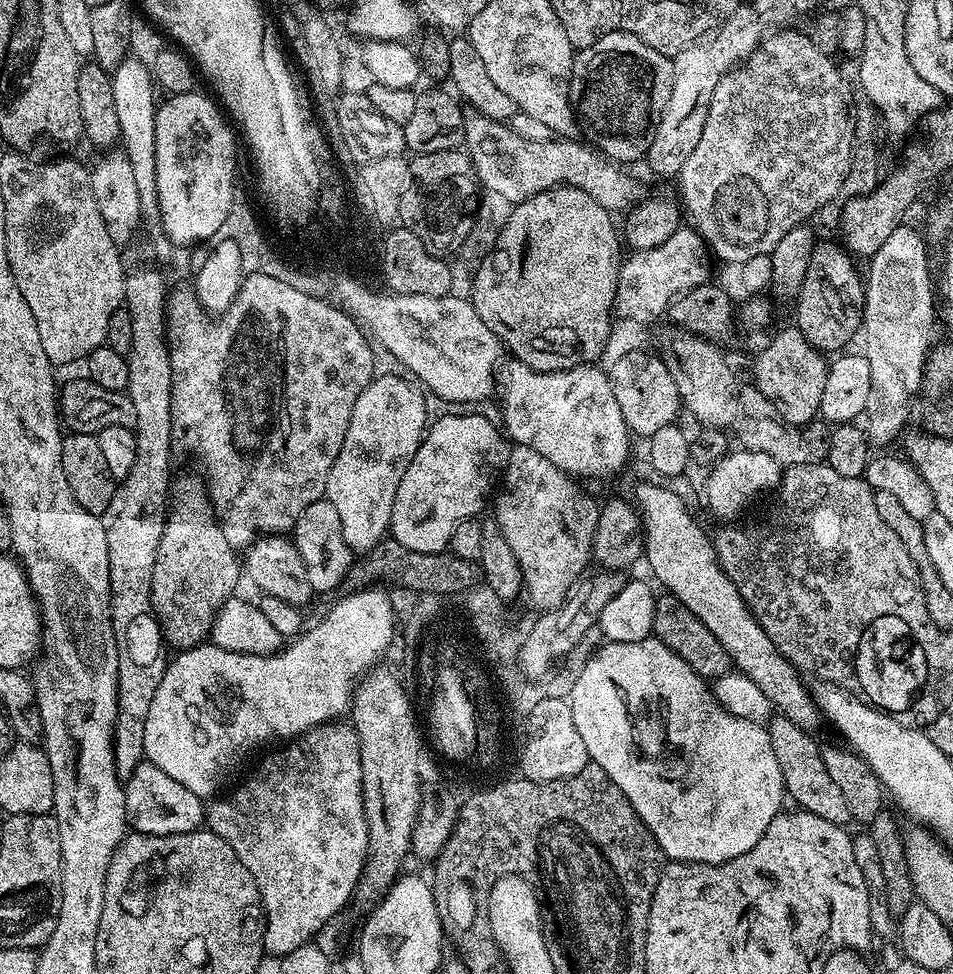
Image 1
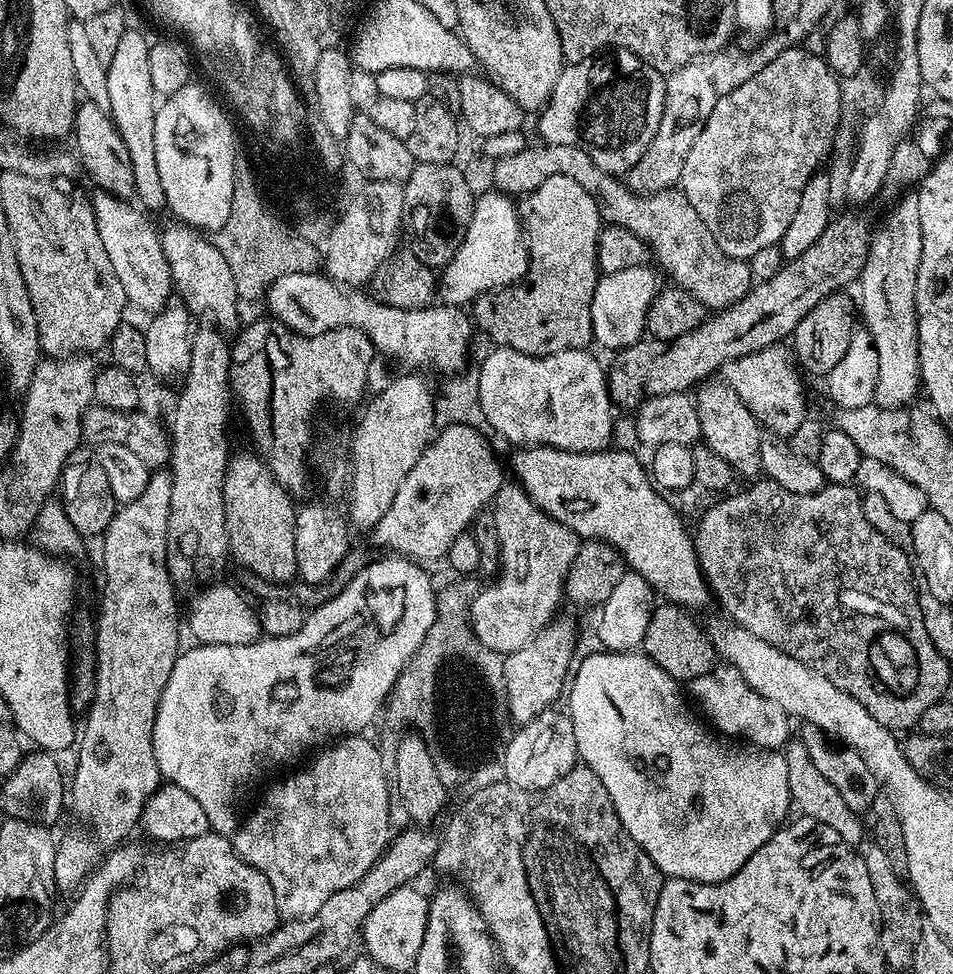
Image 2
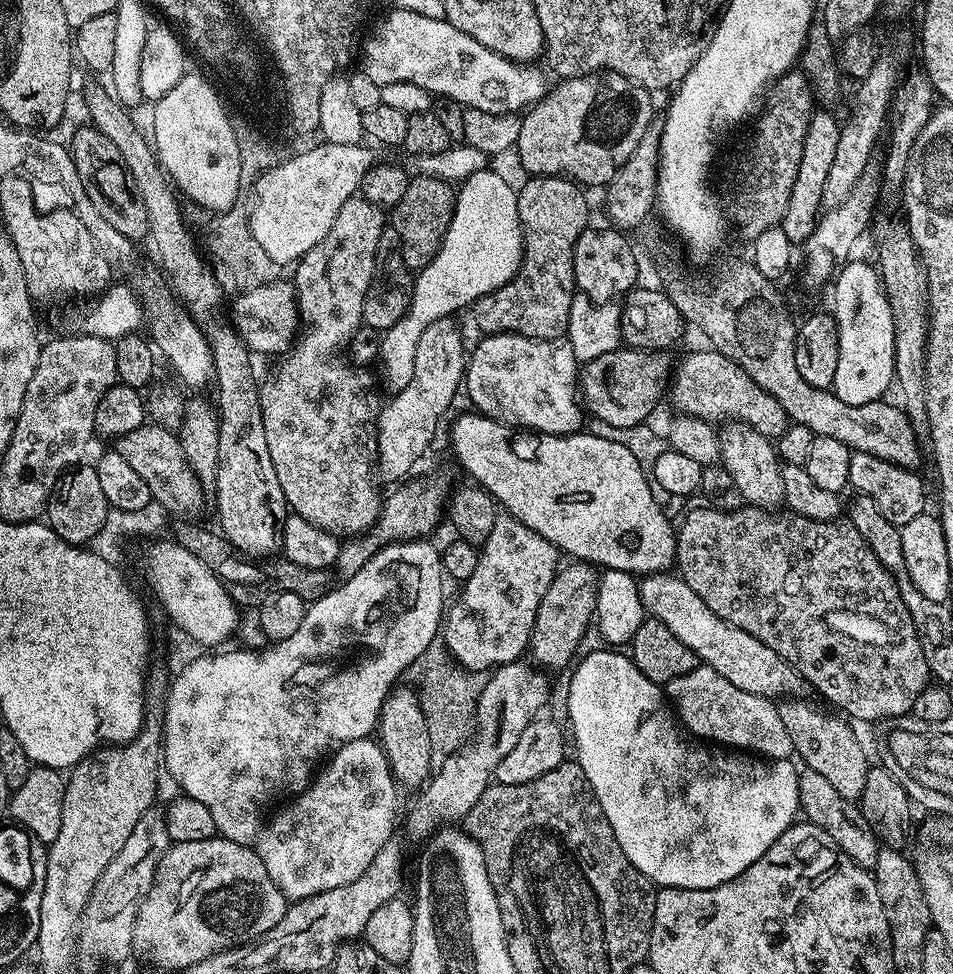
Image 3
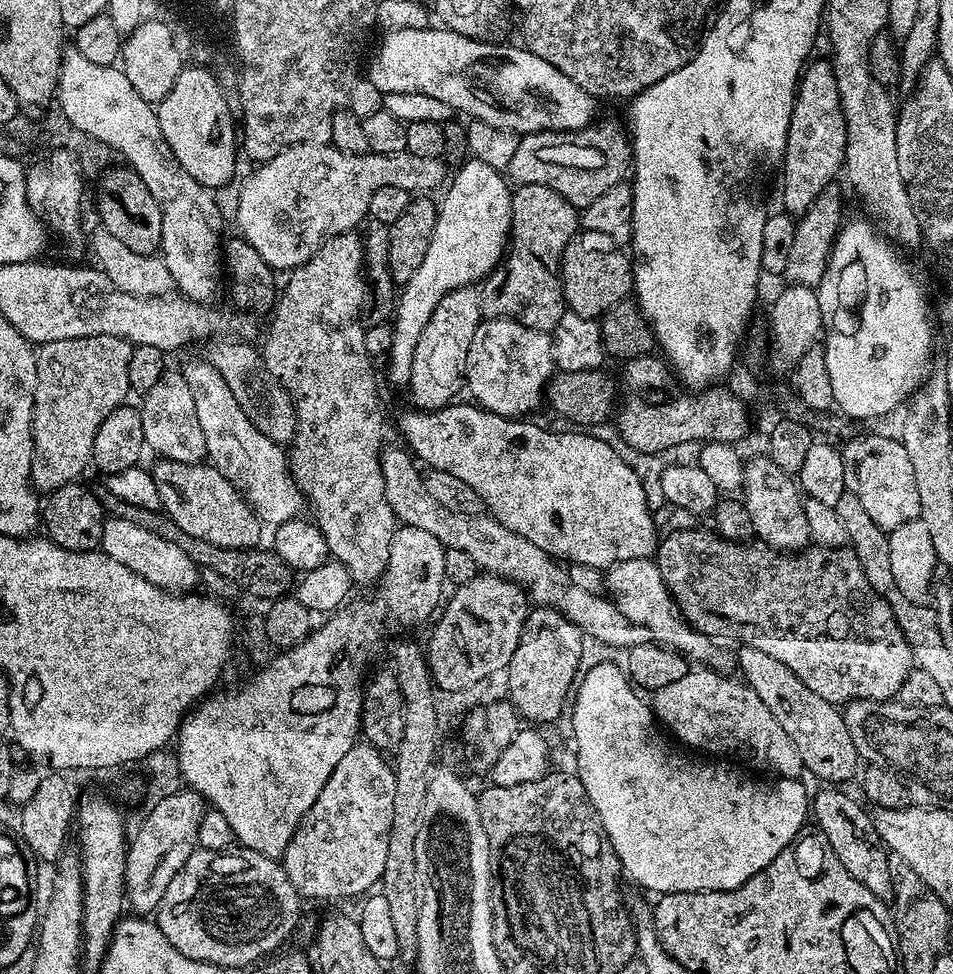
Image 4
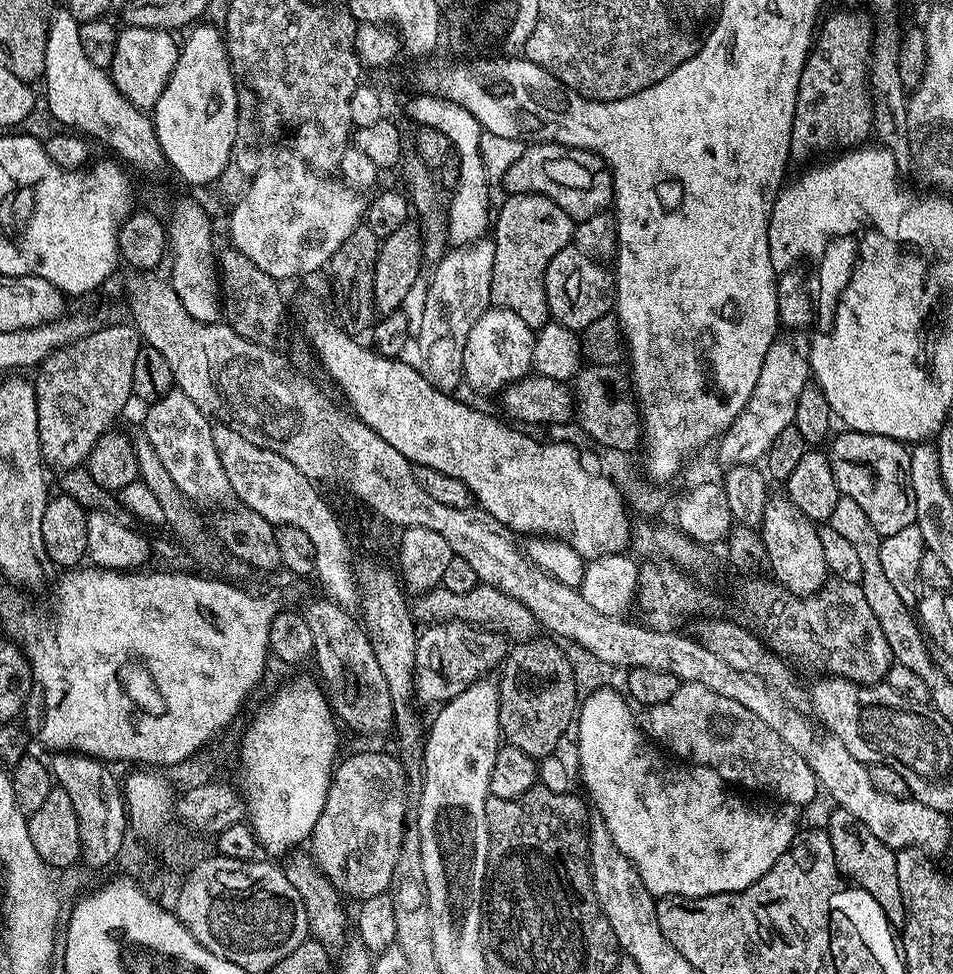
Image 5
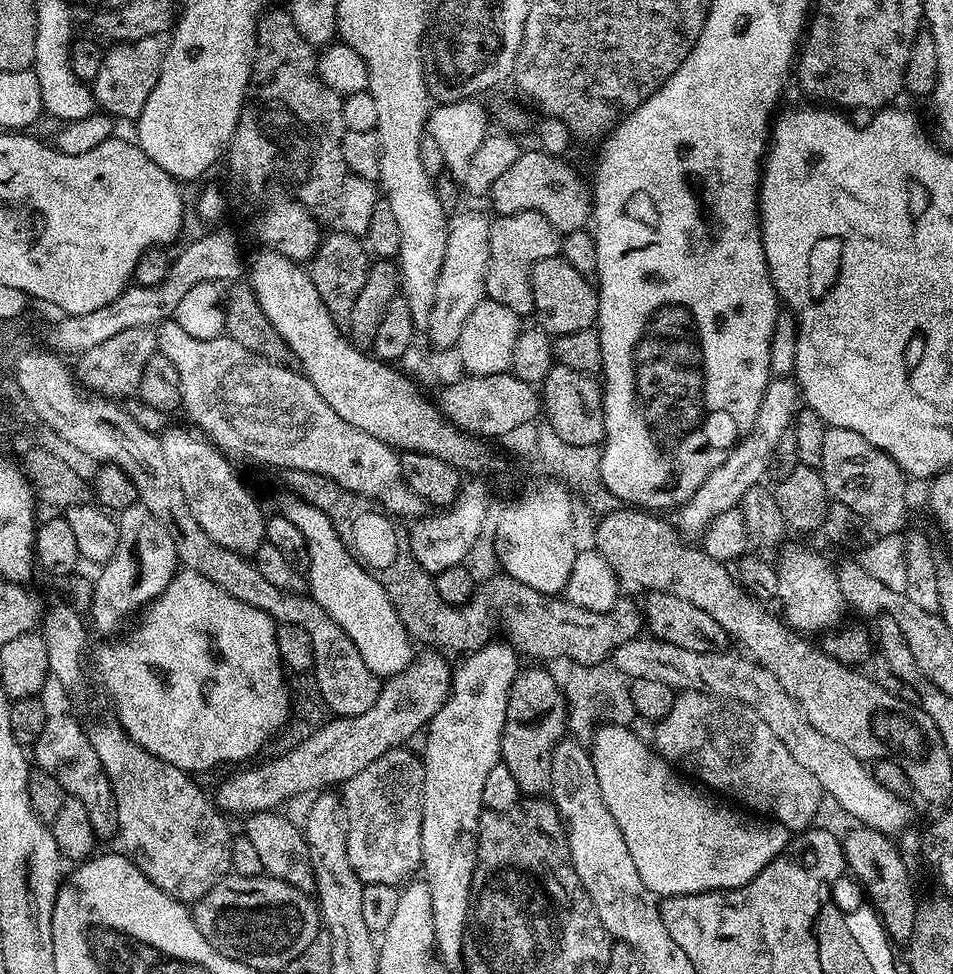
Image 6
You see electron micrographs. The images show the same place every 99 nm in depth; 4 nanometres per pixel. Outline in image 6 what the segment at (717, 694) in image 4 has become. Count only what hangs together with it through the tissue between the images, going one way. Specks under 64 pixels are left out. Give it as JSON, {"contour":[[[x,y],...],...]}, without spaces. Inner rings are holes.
{"contour":[[[681,691],[674,706],[670,706],[670,714],[659,720],[655,728],[655,751],[689,777],[697,776],[692,778],[699,781],[705,789],[716,794],[721,792],[724,795],[721,797],[745,809],[752,808],[748,810],[763,814],[779,824],[785,824],[789,830],[807,829],[815,821],[812,819],[820,808],[820,800],[822,801],[820,783],[816,781],[814,774],[810,774],[810,770],[806,770],[806,766],[794,759],[794,754],[790,754],[790,750],[782,746],[782,742],[778,742],[774,730],[770,730],[770,726],[766,726],[766,722],[762,722],[762,718],[758,718],[758,714],[754,714],[754,710],[744,704],[736,700],[723,700],[720,696],[711,696],[708,692]]]}

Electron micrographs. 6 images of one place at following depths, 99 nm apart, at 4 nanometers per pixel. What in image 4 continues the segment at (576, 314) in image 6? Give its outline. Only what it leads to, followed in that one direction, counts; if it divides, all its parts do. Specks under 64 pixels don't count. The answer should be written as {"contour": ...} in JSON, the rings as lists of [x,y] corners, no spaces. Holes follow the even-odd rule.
{"contour":[[[580,230],[570,238],[560,259],[560,281],[567,311],[594,320],[610,311],[616,303],[629,299],[633,291],[632,260],[629,253],[606,238],[606,234]]]}

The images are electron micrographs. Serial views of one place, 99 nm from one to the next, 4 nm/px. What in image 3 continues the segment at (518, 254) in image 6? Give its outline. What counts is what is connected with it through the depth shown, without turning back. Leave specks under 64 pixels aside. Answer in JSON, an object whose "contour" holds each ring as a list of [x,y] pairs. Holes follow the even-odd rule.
{"contour":[[[534,176],[525,179],[525,184],[515,193],[522,229],[523,258],[516,277],[506,286],[487,292],[471,305],[470,312],[476,315],[476,324],[481,333],[513,332],[531,340],[559,340],[567,333],[570,322],[570,306],[576,295],[574,278],[574,246],[589,227],[588,200],[583,196],[581,185],[562,176]]]}

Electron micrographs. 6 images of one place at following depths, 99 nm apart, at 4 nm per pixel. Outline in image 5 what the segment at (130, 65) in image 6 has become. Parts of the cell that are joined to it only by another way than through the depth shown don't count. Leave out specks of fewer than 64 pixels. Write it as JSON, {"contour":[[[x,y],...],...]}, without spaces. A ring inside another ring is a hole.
{"contour":[[[130,27],[117,35],[111,79],[117,90],[136,108],[151,110],[156,107],[158,98],[162,98],[162,90],[166,90],[166,82],[180,57],[181,45],[172,36],[175,35],[169,30]]]}

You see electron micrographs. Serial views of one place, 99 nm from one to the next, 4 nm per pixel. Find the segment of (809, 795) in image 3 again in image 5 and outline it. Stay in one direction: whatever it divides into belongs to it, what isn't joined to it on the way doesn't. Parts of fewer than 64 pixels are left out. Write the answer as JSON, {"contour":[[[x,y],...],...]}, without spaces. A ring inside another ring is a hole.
{"contour":[[[836,808],[828,816],[826,831],[830,838],[830,846],[834,850],[834,862],[836,863],[837,873],[841,877],[849,876],[851,883],[857,888],[866,890],[878,906],[886,914],[888,923],[893,929],[900,930],[904,927],[904,903],[902,902],[902,890],[898,887],[898,862],[896,861],[896,852],[887,848],[850,810]]]}

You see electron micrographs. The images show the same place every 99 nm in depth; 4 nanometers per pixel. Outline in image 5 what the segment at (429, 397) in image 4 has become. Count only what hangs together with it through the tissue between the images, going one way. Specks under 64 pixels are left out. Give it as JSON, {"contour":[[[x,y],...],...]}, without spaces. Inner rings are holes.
{"contour":[[[481,238],[475,240],[472,244],[453,247],[451,250],[445,251],[444,255],[439,260],[435,261],[432,272],[432,281],[428,284],[428,293],[424,296],[424,309],[420,312],[420,324],[418,320],[418,327],[414,332],[414,348],[416,344],[416,352],[420,355],[418,359],[418,367],[420,372],[426,378],[426,382],[430,382],[439,392],[446,392],[449,394],[455,393],[456,387],[462,384],[464,380],[464,351],[466,350],[466,338],[470,336],[470,329],[473,328],[474,322],[478,322],[478,318],[482,318],[482,314],[492,304],[492,295],[490,294],[490,278],[494,274],[494,246],[496,245],[495,239]]]}

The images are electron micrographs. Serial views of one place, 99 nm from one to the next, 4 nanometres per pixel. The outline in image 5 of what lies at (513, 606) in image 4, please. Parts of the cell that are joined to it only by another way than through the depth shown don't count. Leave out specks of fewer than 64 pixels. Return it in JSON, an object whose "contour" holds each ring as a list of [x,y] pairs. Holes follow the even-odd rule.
{"contour":[[[461,620],[425,627],[416,637],[414,676],[416,696],[428,704],[443,705],[468,689],[475,680],[485,677],[491,668],[499,669],[508,655],[510,644],[499,632],[474,628]]]}

